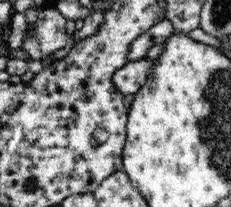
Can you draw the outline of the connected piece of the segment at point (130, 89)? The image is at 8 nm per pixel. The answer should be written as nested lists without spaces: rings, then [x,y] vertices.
[[[142,58],[139,61],[128,62],[113,75],[115,88],[125,97],[137,94],[150,77],[154,61]]]

